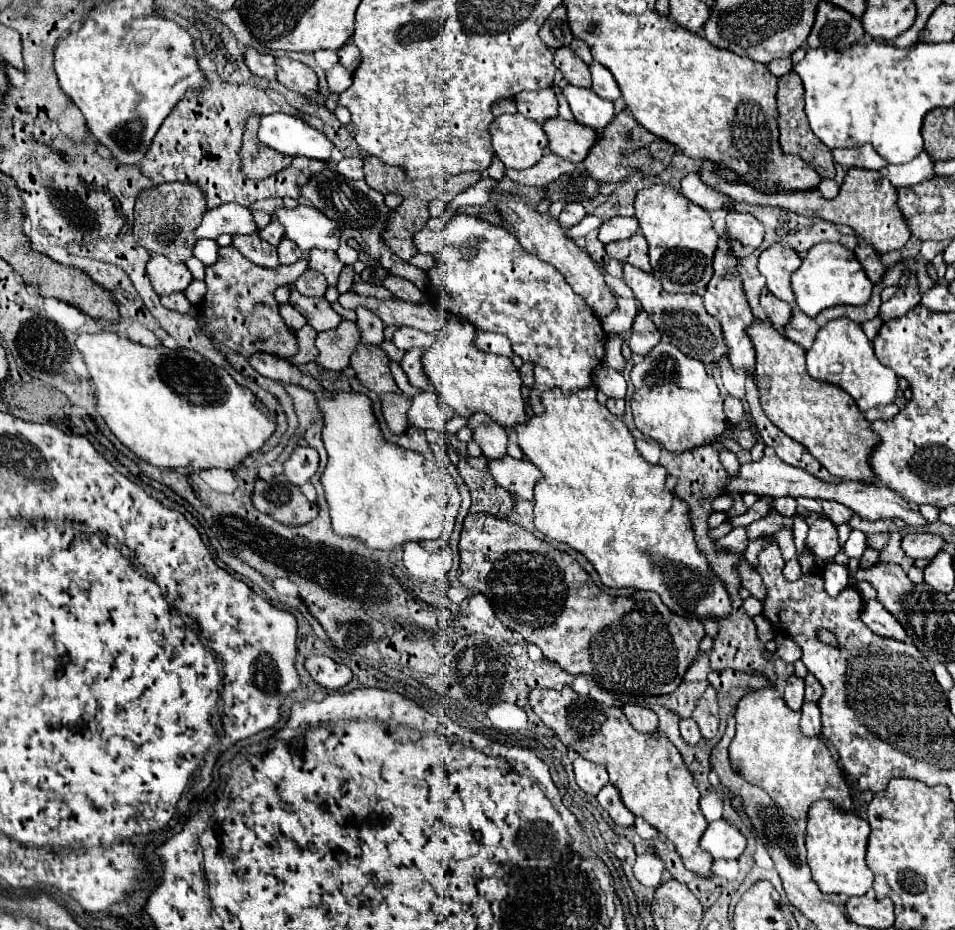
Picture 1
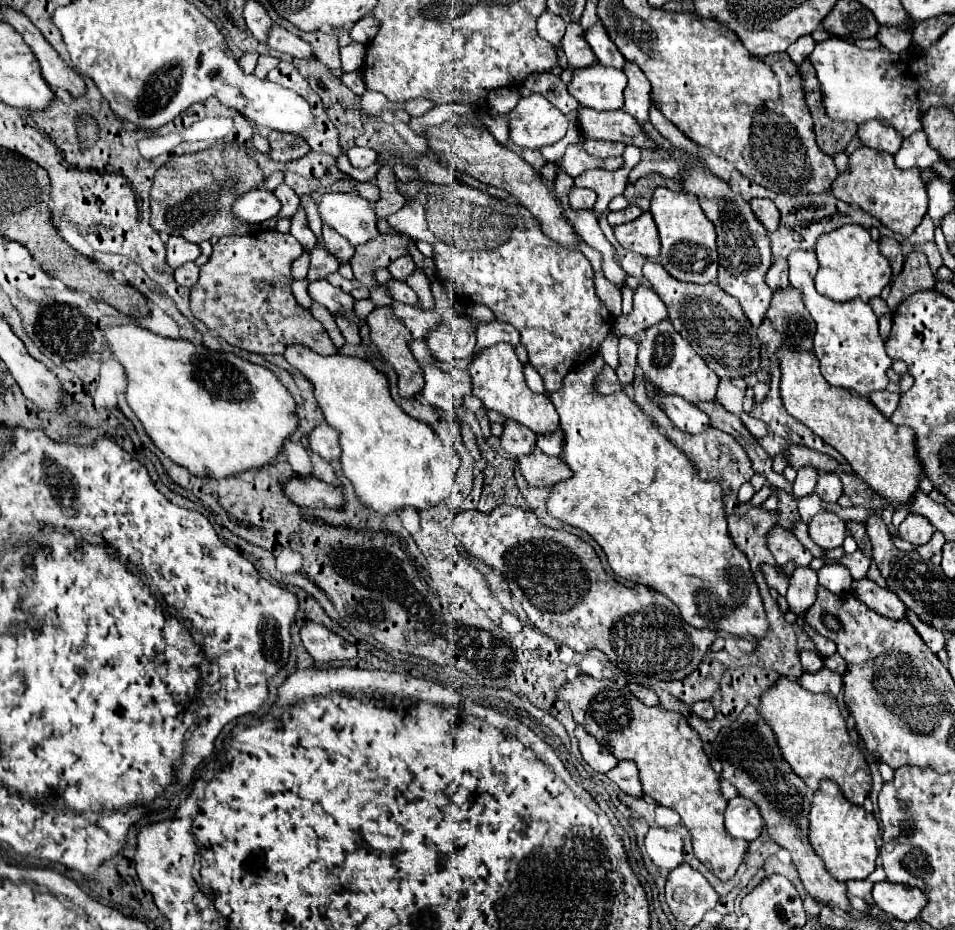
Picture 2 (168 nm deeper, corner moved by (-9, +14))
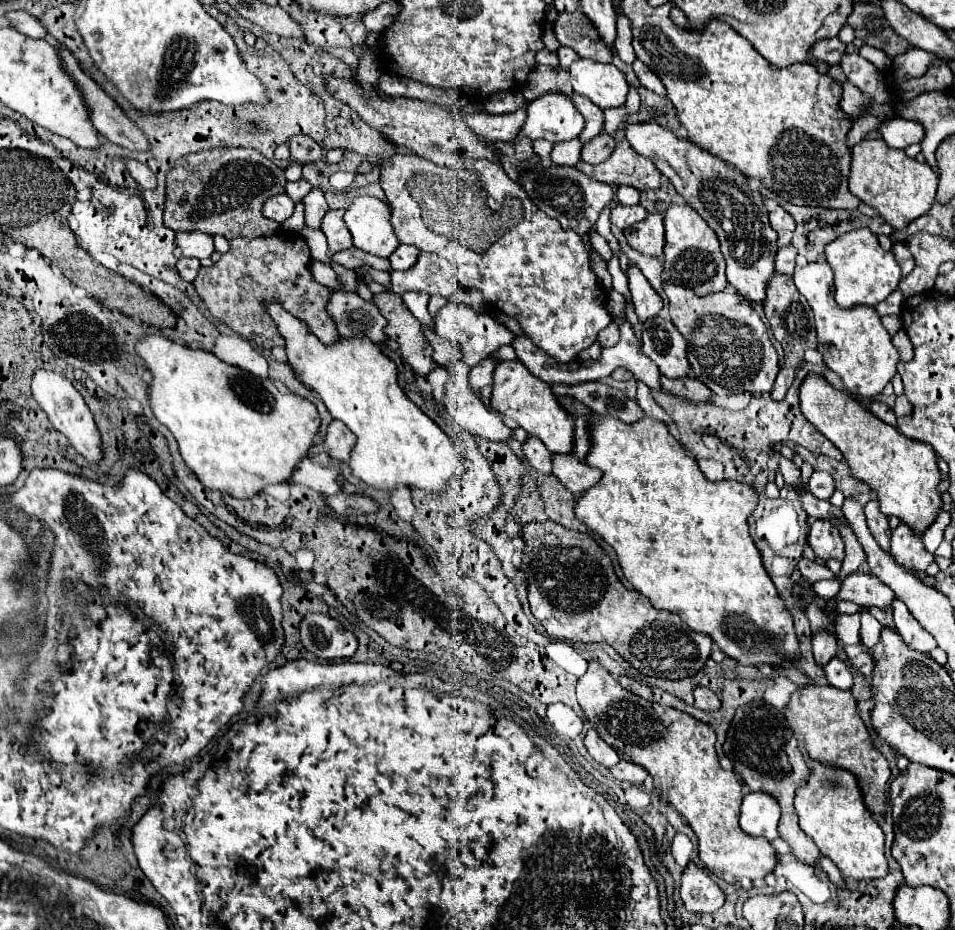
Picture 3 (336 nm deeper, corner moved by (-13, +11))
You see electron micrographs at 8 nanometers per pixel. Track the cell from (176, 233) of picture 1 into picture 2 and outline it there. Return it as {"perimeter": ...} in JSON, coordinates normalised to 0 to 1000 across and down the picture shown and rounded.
{"perimeter":[[[246,153],[225,155],[217,161],[181,168],[162,187],[158,202],[158,243],[177,254],[192,254],[198,260],[210,262],[221,254],[261,252],[263,241],[244,232],[244,215],[261,204],[275,200],[277,187],[269,181],[267,170],[259,166],[257,157]]]}

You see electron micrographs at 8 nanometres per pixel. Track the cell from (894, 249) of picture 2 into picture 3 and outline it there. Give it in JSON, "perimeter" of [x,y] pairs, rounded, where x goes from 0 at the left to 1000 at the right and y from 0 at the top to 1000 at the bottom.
{"perimeter":[[[935,261],[935,274],[937,274],[937,281],[943,285],[946,289],[946,298],[954,294],[956,289],[956,274],[952,272],[952,268],[948,266],[948,261]]]}

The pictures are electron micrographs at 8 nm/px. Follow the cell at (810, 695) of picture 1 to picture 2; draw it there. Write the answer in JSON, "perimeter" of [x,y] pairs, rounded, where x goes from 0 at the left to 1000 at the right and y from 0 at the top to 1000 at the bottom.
{"perimeter":[[[874,701],[872,705],[868,705],[868,708],[863,708],[862,716],[870,718],[870,720],[874,720],[874,723],[879,723],[879,725],[885,725],[885,718],[887,718],[887,714],[885,714],[883,705],[879,705],[876,701]]]}

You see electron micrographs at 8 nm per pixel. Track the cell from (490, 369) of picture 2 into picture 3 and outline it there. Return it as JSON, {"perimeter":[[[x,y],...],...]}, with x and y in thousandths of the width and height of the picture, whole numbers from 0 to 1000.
{"perimeter":[[[525,388],[516,399],[514,414],[514,438],[525,446],[531,446],[543,455],[554,468],[564,470],[577,487],[596,487],[600,481],[600,455],[602,448],[590,440],[577,416],[554,401],[546,388]]]}

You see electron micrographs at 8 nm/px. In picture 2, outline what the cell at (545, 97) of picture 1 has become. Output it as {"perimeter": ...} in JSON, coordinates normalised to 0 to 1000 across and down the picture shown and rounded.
{"perimeter":[[[566,77],[566,80],[552,82],[543,90],[543,99],[546,99],[546,103],[566,101],[592,123],[604,120],[604,116],[608,116],[608,112],[594,99],[594,92],[587,88],[587,84],[579,82],[577,77]]]}

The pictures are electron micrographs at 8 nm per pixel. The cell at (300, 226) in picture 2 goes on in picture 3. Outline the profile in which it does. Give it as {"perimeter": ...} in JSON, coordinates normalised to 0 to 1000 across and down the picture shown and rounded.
{"perimeter":[[[326,203],[321,208],[321,212],[317,214],[317,218],[319,218],[319,242],[324,246],[334,246],[336,244],[336,235],[342,229],[342,218],[340,218],[338,205]]]}

